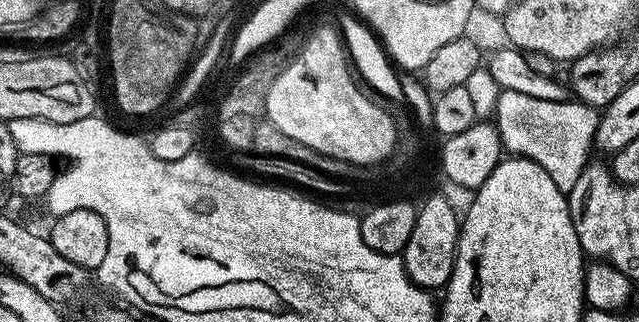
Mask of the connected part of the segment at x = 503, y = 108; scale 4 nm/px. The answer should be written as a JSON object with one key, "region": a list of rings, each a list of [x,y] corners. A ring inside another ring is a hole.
{"region":[[[500,90],[494,118],[502,136],[502,150],[515,157],[531,159],[564,193],[573,189],[579,172],[589,162],[600,112],[578,101],[545,101],[523,93]]]}

